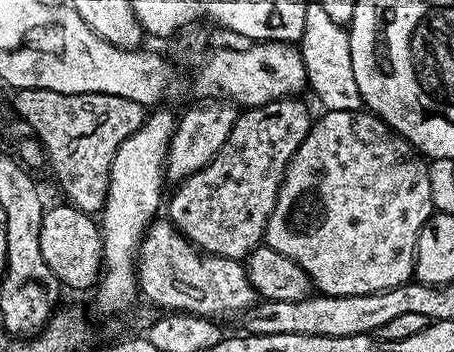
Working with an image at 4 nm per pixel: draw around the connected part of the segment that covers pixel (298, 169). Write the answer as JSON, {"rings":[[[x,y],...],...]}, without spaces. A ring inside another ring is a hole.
{"rings":[[[360,109],[349,112],[333,112],[324,110],[319,119],[311,124],[311,132],[301,141],[297,153],[287,166],[283,175],[283,184],[279,187],[277,201],[273,205],[273,213],[267,222],[266,246],[277,249],[277,253],[285,253],[305,269],[305,273],[311,278],[312,288],[316,292],[337,297],[349,297],[350,295],[364,295],[365,293],[377,293],[385,289],[393,289],[402,283],[412,282],[415,274],[415,254],[417,253],[417,237],[425,225],[425,221],[433,213],[430,197],[430,173],[424,156],[420,155],[407,140],[401,138],[384,119],[366,110]]]}

